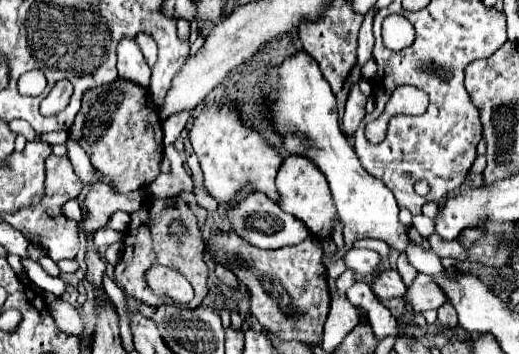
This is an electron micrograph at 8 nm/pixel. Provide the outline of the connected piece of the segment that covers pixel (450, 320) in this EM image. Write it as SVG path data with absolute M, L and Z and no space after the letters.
M446 304L446 306L440 306L438 308L438 318L440 318L440 324L446 326L446 328L456 328L458 326L458 318L456 318L456 310L452 304Z

